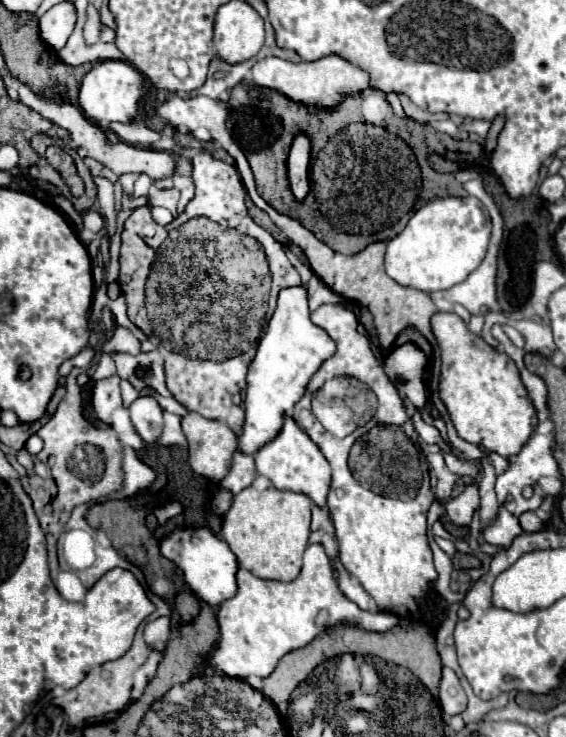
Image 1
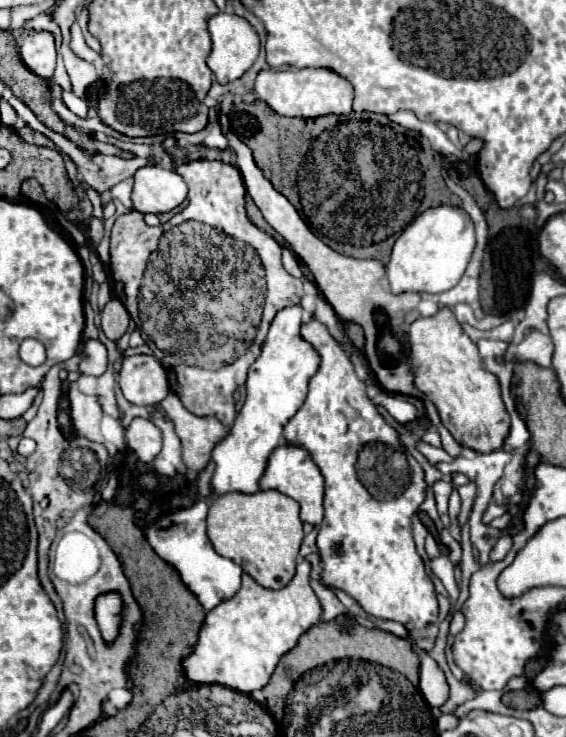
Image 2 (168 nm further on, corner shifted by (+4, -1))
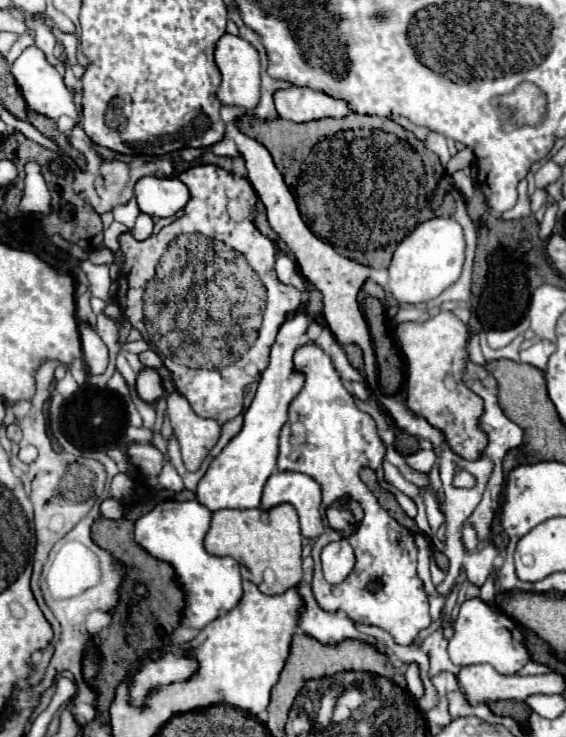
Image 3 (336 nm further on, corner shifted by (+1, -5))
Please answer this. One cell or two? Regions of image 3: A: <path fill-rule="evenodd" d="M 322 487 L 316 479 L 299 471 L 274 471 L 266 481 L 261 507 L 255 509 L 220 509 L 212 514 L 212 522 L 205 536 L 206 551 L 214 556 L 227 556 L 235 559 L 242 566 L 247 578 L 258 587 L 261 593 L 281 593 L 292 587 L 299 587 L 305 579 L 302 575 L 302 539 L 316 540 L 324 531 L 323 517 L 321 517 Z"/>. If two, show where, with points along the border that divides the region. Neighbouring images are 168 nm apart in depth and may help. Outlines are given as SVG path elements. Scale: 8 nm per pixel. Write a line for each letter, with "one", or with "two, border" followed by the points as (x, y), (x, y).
A: two, border (261, 507), (268, 508), (281, 502), (289, 502), (297, 513), (300, 532), (303, 536)

